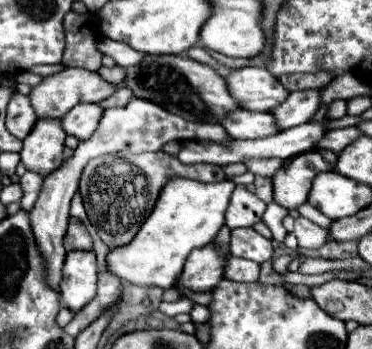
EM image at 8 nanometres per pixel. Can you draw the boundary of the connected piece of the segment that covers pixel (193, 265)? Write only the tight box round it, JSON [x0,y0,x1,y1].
[174,244,224,296]

